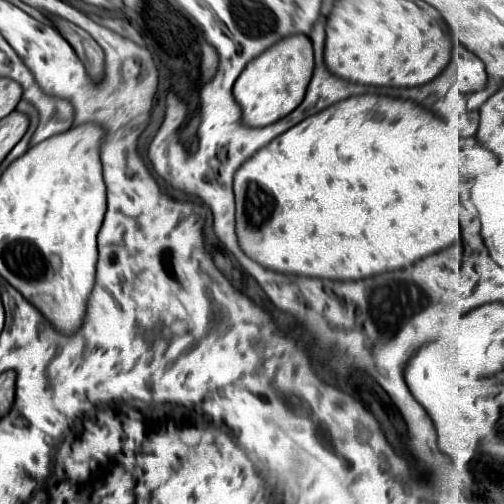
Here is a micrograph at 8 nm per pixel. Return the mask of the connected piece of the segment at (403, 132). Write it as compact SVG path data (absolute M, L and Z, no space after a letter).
M356 95L340 103L330 105L326 111L306 117L286 133L278 135L272 143L262 147L254 157L250 157L234 175L234 195L236 195L236 233L242 251L258 261L260 265L278 271L304 277L320 277L332 281L356 281L384 271L396 271L414 265L416 261L438 253L446 247L452 247L460 241L458 213L460 213L460 195L468 189L468 181L462 173L462 137L450 135L446 121L424 109L422 105L408 99L394 99L386 95Z

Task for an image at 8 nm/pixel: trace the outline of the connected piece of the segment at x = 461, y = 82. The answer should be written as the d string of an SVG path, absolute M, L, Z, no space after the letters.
M462 43L454 45L452 55L452 67L454 67L454 85L460 93L474 93L486 87L486 71L480 57L476 57L472 51L468 51Z

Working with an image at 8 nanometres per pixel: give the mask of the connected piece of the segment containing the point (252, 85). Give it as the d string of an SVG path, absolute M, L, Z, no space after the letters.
M290 35L274 43L254 61L250 61L234 83L234 99L242 107L242 119L250 127L264 127L276 123L296 109L306 93L314 69L312 41L306 35Z

